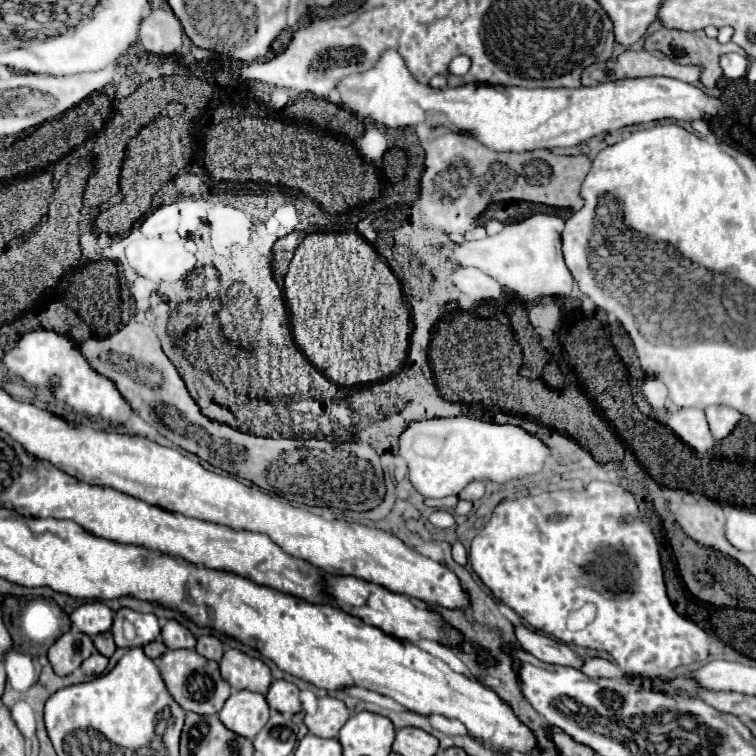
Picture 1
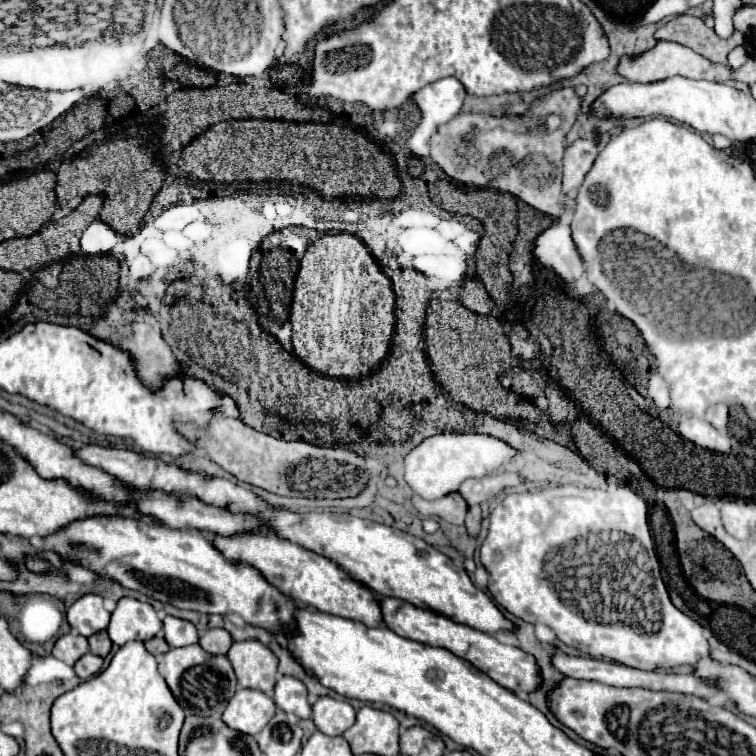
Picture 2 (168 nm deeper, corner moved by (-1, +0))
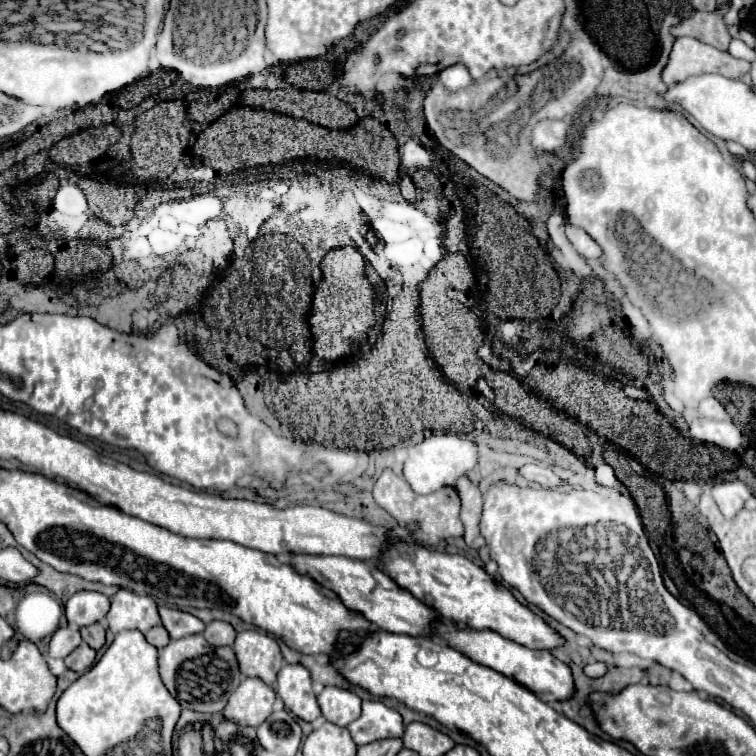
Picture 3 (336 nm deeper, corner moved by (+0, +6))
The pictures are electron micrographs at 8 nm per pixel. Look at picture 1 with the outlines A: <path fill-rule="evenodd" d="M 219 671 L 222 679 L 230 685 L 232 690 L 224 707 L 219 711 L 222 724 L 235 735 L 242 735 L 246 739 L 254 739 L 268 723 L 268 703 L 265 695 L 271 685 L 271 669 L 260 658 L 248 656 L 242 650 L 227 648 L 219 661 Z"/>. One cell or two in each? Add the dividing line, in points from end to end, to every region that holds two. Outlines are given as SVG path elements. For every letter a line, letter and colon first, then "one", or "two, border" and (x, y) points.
A: two, border (232, 691), (234, 689), (247, 689), (259, 692), (264, 696)

